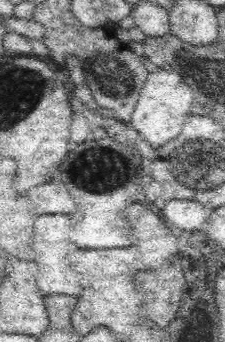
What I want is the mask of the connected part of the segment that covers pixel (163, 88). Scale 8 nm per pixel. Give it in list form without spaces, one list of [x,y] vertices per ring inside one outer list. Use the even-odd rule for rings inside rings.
[[[164,65],[148,74],[132,112],[129,127],[136,130],[140,138],[146,139],[154,149],[159,148],[182,132],[184,120],[191,113],[194,98],[191,87],[182,76],[174,68]]]

